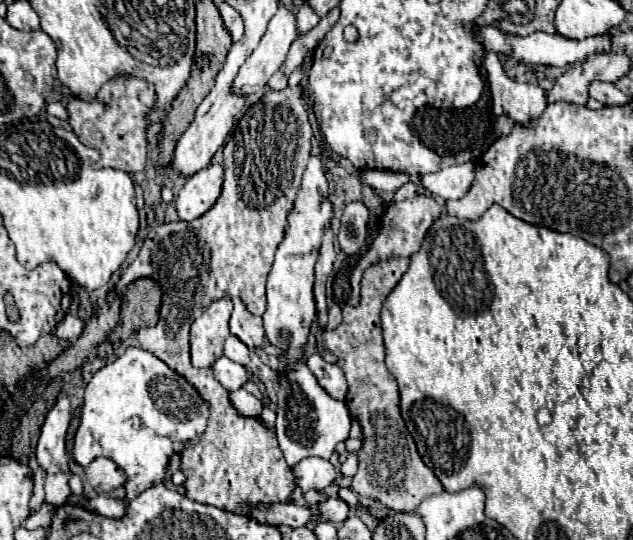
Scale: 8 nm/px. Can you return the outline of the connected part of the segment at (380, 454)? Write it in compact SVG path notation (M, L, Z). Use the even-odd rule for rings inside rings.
M396 257L374 265L362 277L360 307L342 306L342 323L322 333L324 349L338 357L338 367L348 381L346 407L362 427L362 449L358 451L358 473L352 479L352 491L382 503L394 511L416 511L418 505L444 487L438 477L424 465L400 415L400 393L392 373L384 365L384 343L380 327L380 309L384 299L402 279L408 269L408 259Z

